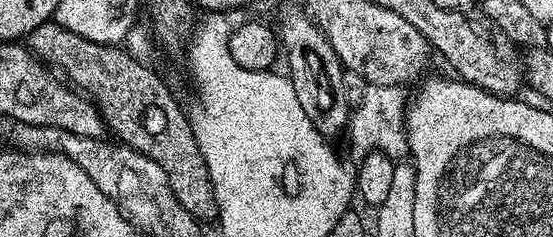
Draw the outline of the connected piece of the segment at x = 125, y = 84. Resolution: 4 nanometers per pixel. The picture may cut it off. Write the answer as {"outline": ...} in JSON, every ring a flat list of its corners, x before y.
{"outline":[[56,21,37,25,37,29,26,35,25,46,40,63,54,65,70,86,89,96,118,142,137,149,137,153,157,161,157,165,165,169,173,197,185,205,194,219,206,221,218,216,213,181,209,177,205,157,201,157,197,137,193,137,188,112,179,108,174,93,153,68,146,67,141,60,122,51,122,46,86,40]]}

